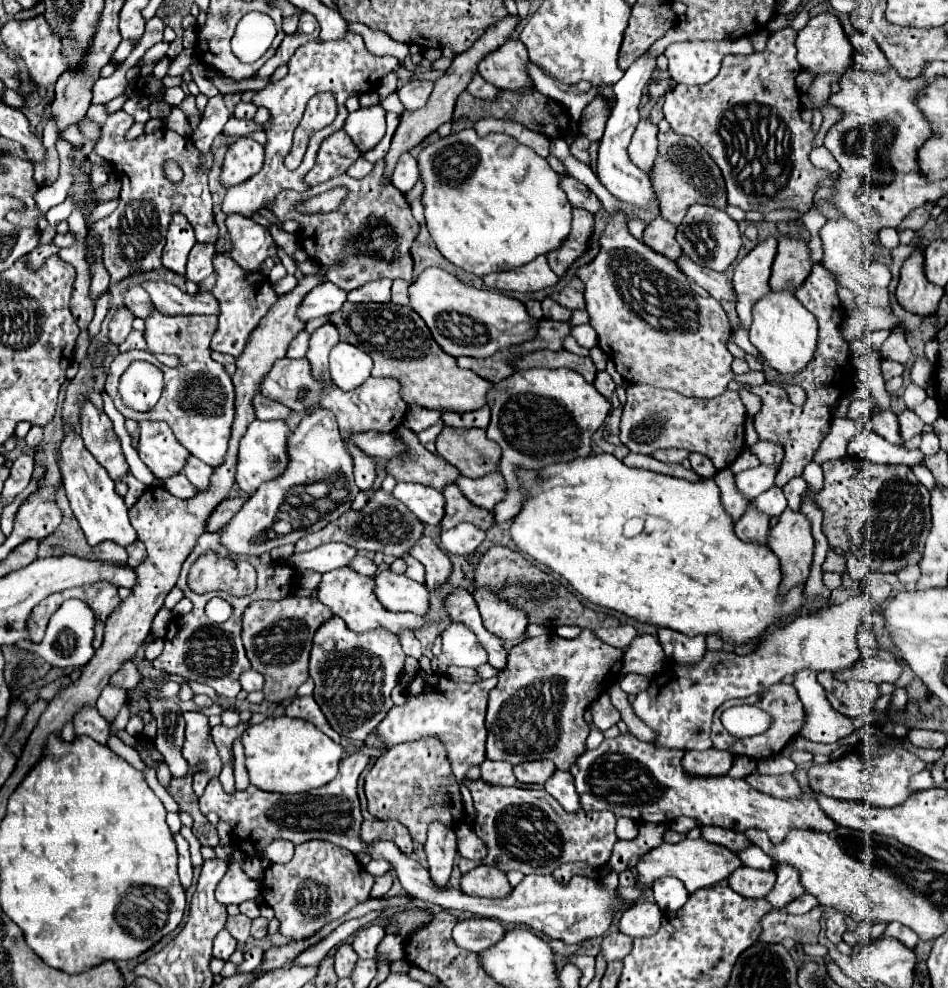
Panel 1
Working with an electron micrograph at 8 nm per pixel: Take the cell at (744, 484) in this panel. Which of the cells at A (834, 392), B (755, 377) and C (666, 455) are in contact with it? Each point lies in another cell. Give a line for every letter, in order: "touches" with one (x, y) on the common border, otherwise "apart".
A: touches (776, 475)
B: apart
C: apart

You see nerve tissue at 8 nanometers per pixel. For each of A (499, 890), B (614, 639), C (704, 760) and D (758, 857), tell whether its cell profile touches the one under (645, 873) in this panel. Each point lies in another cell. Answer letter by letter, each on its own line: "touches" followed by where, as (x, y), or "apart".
A: apart
B: apart
C: apart
D: touches (739, 858)

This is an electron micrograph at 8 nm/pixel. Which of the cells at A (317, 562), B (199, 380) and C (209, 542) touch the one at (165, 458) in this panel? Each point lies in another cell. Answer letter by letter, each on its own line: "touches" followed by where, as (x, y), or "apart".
A: apart
B: touches (171, 430)
C: apart

